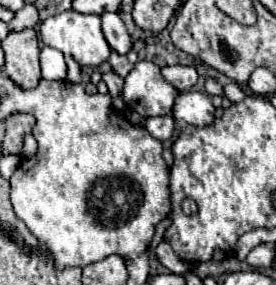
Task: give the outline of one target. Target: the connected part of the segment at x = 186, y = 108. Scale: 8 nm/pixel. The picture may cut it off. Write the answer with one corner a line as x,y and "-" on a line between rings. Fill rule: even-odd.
181,92
173,106
173,118
183,120
191,126
205,128
215,120
215,106
211,104
211,96
207,92

